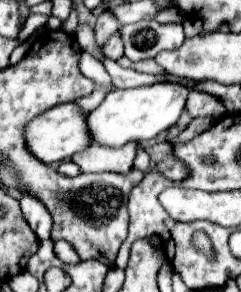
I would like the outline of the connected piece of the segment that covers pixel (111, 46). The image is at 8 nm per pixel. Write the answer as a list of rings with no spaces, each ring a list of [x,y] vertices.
[[[116,32],[104,46],[102,46],[102,58],[108,60],[120,60],[124,56],[124,46],[120,40],[120,32]]]

